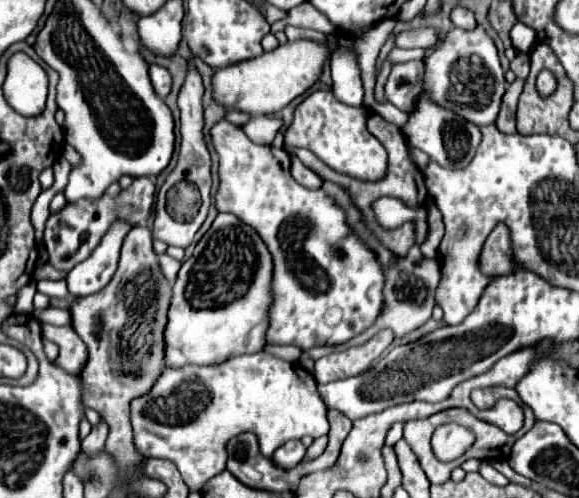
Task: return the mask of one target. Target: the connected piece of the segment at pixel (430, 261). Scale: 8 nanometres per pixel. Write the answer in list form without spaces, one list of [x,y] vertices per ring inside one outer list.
[[[323,182],[321,188],[325,190],[327,196],[331,196],[331,198],[343,208],[343,212],[345,212],[345,216],[347,216],[347,224],[355,228],[355,232],[361,236],[361,240],[363,240],[369,248],[373,248],[373,252],[377,252],[377,260],[381,260],[381,266],[383,266],[383,272],[385,272],[385,288],[383,288],[385,304],[383,304],[381,314],[377,316],[377,320],[375,320],[375,324],[373,324],[375,330],[371,330],[369,334],[361,332],[361,334],[357,334],[353,340],[349,340],[349,342],[345,342],[345,344],[339,344],[339,346],[317,346],[317,348],[311,348],[311,350],[307,350],[305,354],[309,354],[309,358],[313,358],[313,360],[317,360],[317,358],[321,358],[321,356],[327,356],[327,354],[331,354],[331,352],[339,352],[339,350],[343,350],[343,348],[361,344],[361,342],[365,342],[367,338],[371,338],[377,330],[387,328],[387,326],[393,330],[393,334],[395,334],[397,338],[401,338],[401,336],[405,336],[405,334],[421,328],[421,326],[431,318],[431,310],[433,310],[433,306],[435,306],[435,288],[437,288],[437,282],[439,282],[439,262],[437,262],[435,258],[425,258],[425,256],[421,254],[419,246],[413,246],[405,258],[393,256],[393,254],[391,254],[387,248],[383,248],[383,246],[379,244],[379,240],[365,228],[359,210],[353,206],[349,194],[347,194],[341,186],[337,186],[337,184],[333,184],[333,182]]]

